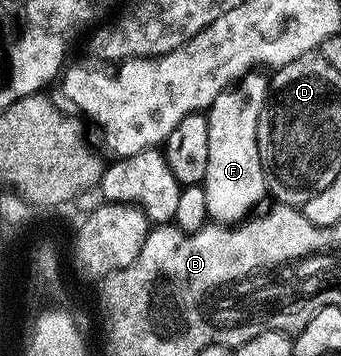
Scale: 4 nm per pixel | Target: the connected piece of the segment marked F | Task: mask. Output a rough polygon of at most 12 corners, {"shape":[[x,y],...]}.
{"shape":[[248,73],[205,113],[208,218],[268,196],[257,135],[269,84]]}

